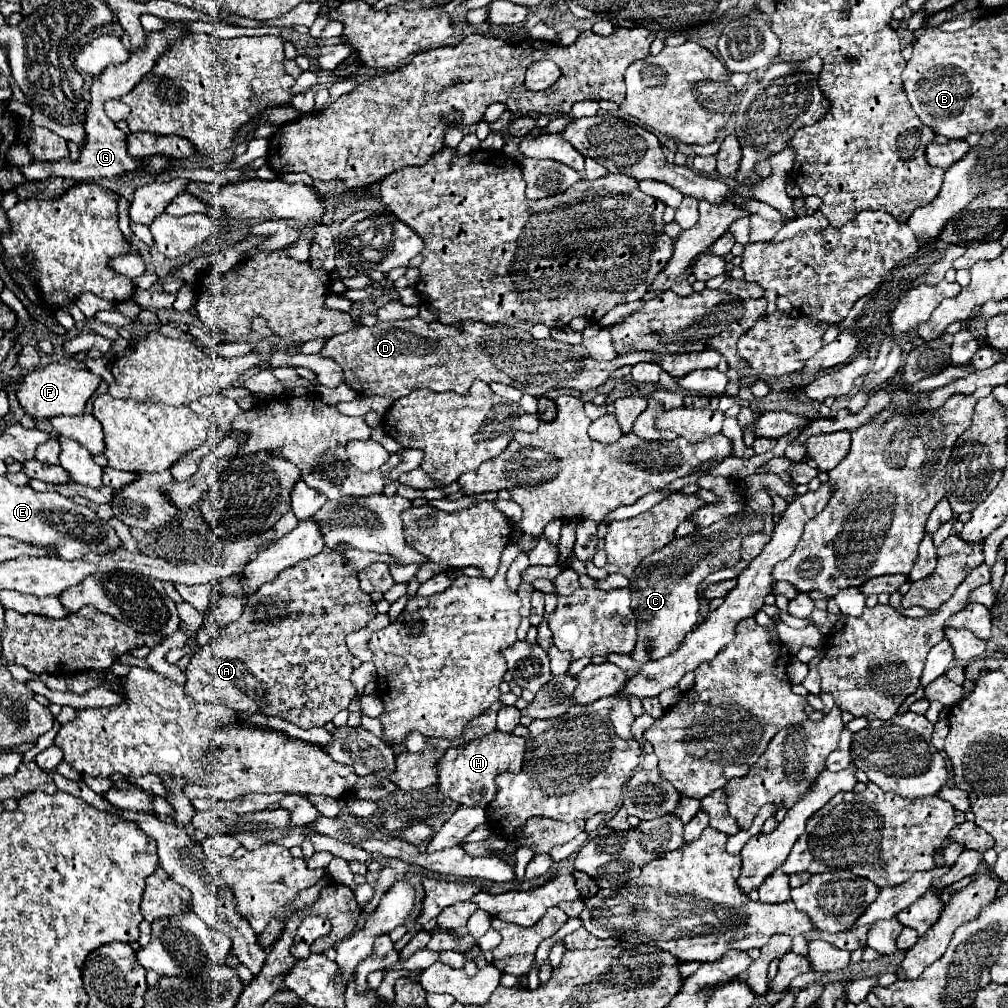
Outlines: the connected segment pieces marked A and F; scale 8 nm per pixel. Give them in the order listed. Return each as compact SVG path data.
M322 552L310 560L282 570L272 582L262 584L258 592L250 594L246 608L234 624L228 624L220 636L198 648L186 668L186 692L198 702L218 700L220 704L246 714L276 716L292 722L304 730L326 726L340 710L346 710L356 688L350 682L352 654L344 638L364 628L376 616L376 604L360 590L358 578L342 566L342 556L336 552Z
M48 364L44 368L32 370L24 376L24 380L20 382L20 388L16 392L20 404L24 406L24 410L28 414L32 414L34 418L50 418L50 416L76 416L84 412L84 406L88 402L88 398L96 392L100 384L100 378L96 374L92 374L88 368L76 368L76 366L68 366L68 364Z

